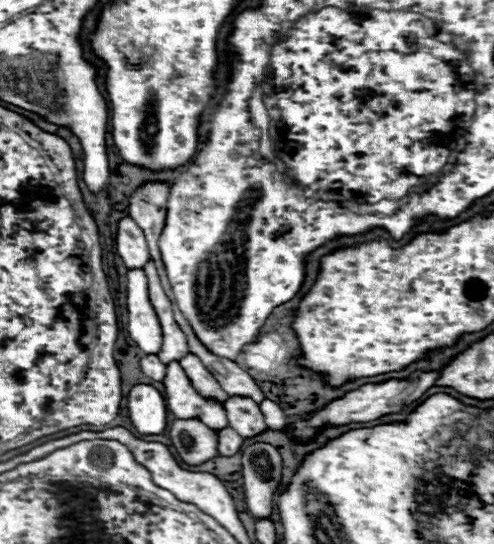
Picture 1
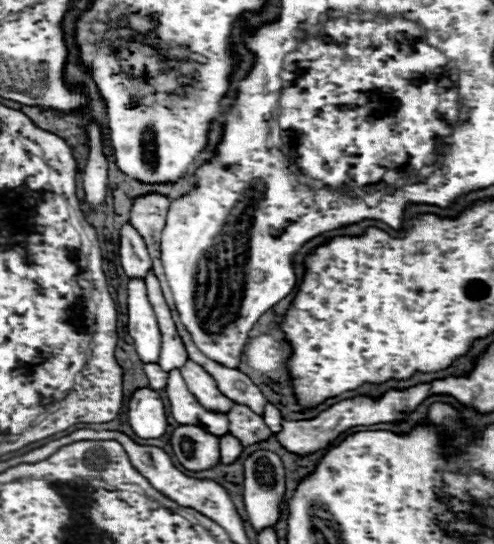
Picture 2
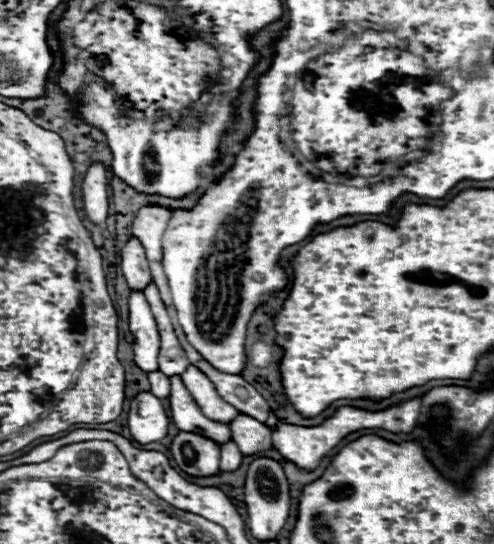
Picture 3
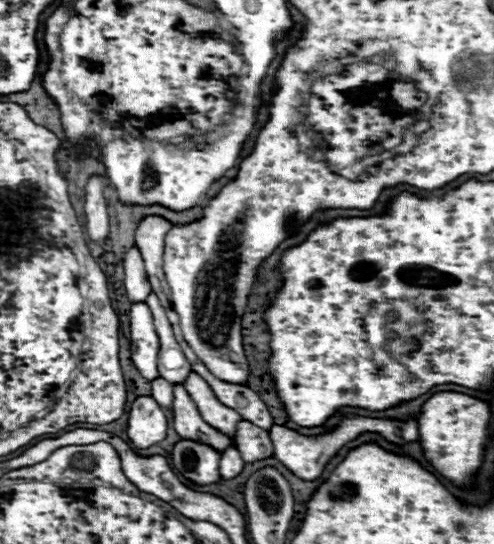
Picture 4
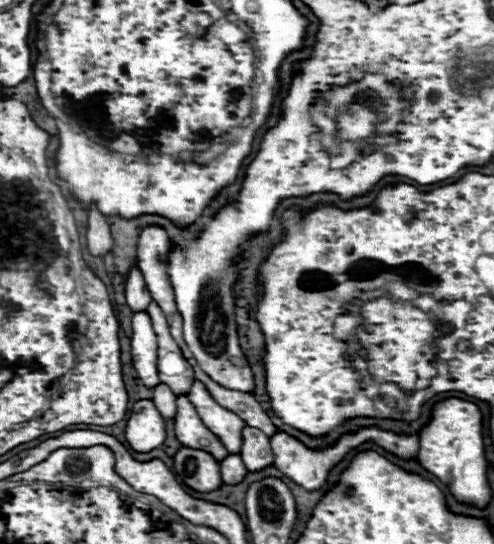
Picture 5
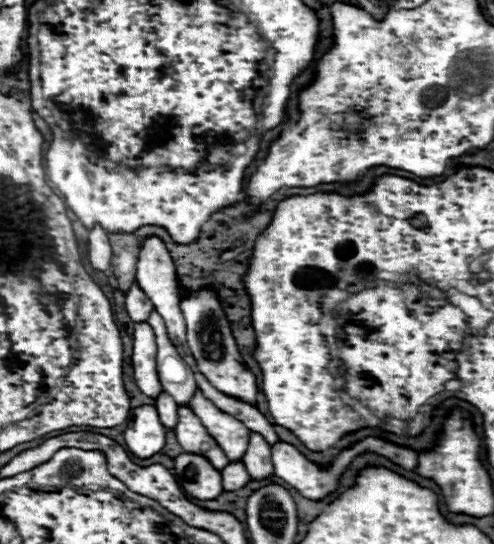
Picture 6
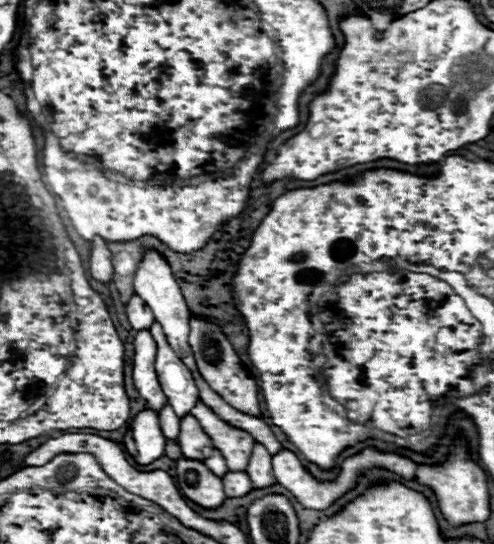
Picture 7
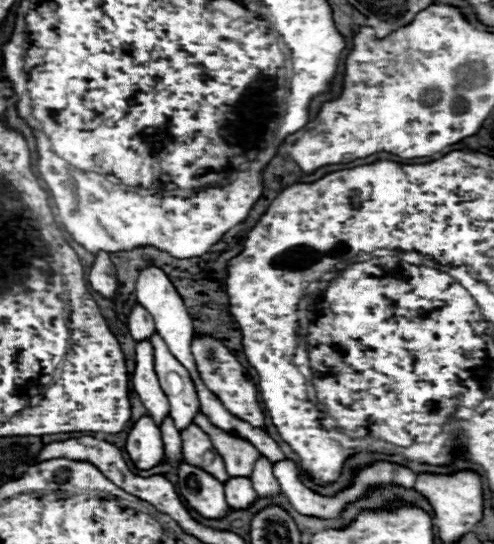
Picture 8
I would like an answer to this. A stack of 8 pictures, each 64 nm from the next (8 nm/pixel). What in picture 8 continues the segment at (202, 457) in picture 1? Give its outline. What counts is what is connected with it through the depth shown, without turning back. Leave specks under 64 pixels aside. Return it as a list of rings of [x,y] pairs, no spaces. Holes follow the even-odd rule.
[[[184,462],[178,468],[178,494],[202,518],[218,520],[230,512],[224,498],[224,486],[214,476],[208,476],[208,472]]]

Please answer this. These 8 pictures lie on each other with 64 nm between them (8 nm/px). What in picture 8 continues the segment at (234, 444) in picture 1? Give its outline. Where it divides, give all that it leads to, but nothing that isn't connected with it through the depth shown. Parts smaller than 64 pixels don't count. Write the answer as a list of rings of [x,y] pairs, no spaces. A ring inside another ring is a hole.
[[[230,478],[228,484],[224,484],[224,492],[226,492],[226,502],[232,510],[246,510],[256,500],[252,482],[244,478]]]

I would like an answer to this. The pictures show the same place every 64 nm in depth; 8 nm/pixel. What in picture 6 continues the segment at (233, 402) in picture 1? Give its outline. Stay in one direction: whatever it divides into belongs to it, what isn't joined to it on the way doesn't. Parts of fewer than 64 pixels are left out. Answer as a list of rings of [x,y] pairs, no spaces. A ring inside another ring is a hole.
[[[254,432],[250,434],[250,444],[244,454],[244,466],[252,480],[262,482],[262,480],[268,480],[270,476],[274,476],[270,448],[268,448],[268,444],[264,444],[264,438],[256,436]]]

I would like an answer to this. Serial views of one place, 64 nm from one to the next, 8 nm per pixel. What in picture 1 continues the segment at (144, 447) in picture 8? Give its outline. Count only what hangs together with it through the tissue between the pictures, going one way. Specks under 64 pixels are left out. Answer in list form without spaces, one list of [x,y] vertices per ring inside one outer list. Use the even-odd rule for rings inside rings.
[[[138,384],[128,394],[128,416],[140,434],[160,434],[166,428],[164,396],[150,384]]]

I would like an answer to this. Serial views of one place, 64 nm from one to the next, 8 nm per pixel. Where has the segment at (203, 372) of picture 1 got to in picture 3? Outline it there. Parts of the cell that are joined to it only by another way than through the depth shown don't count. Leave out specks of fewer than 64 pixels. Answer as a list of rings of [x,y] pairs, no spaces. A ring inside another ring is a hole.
[[[192,364],[188,366],[188,372],[184,372],[182,382],[192,394],[194,402],[204,412],[204,416],[208,416],[210,420],[230,424],[236,418],[238,414],[236,408],[232,408],[230,404],[224,404],[224,400],[220,400],[218,392],[212,388],[212,382],[198,368],[192,368]]]

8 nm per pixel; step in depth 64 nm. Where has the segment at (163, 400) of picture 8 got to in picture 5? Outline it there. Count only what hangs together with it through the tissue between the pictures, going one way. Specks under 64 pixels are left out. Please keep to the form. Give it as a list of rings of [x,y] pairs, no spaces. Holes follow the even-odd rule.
[[[146,312],[132,316],[132,364],[138,372],[138,378],[146,388],[156,388],[160,384],[156,370],[156,352],[158,342]]]

